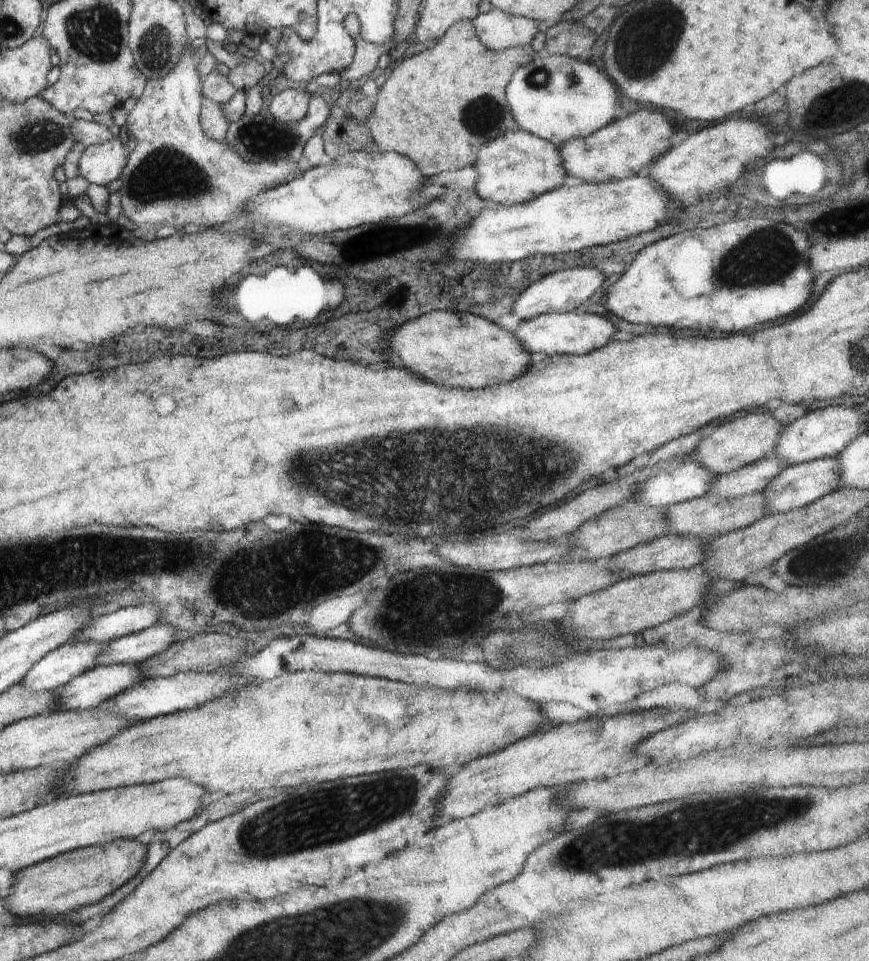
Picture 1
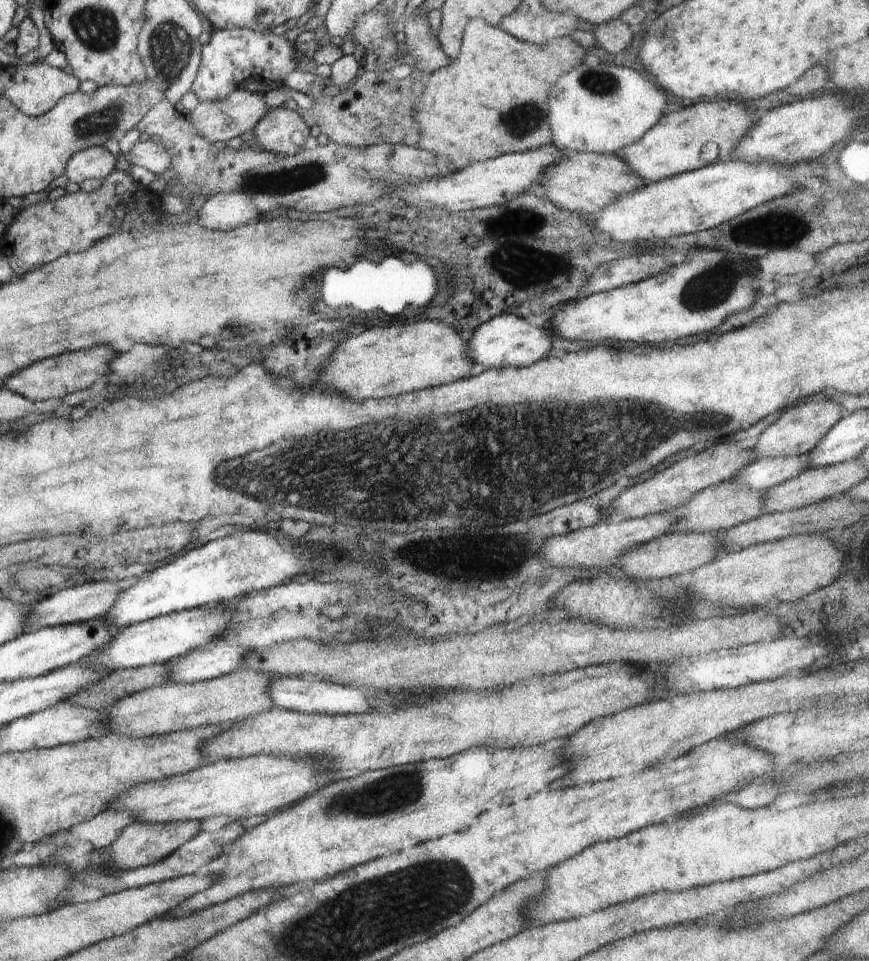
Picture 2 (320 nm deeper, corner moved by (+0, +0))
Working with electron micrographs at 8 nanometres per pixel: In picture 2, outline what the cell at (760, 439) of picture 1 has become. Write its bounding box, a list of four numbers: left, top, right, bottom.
[754,399,843,457]

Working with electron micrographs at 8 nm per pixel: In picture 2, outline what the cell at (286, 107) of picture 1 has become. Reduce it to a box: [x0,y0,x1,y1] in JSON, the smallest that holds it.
[251,106,310,155]

